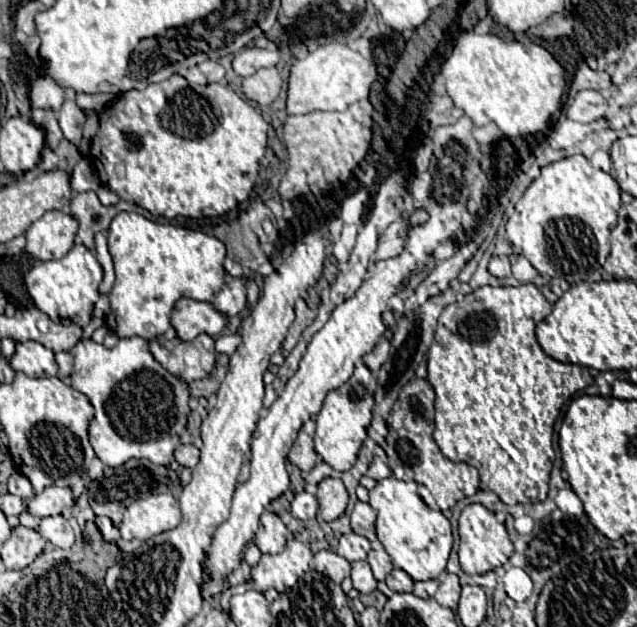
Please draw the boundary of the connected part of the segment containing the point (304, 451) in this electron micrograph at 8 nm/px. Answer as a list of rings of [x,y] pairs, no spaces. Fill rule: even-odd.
[[[307,421],[301,431],[297,441],[293,443],[291,451],[289,451],[289,461],[295,463],[301,471],[309,471],[315,467],[315,463],[319,461],[315,449],[313,449],[313,431],[315,431],[315,423]]]

